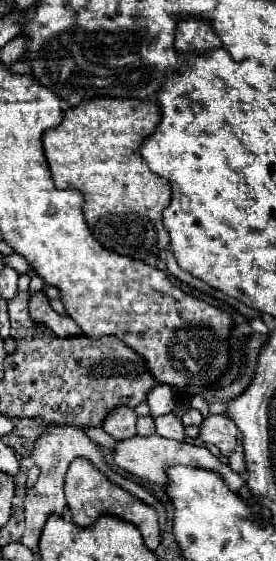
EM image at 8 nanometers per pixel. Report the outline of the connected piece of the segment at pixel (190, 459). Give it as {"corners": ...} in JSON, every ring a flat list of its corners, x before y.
{"corners":[[150,435,150,437,132,437,132,439,126,439,126,441,120,441,114,449,114,461,118,467,126,469,128,473,136,475,136,477,142,477,142,479,148,479,152,483,158,483,158,485,166,485,168,483,168,475,166,475,166,469,172,467,174,463,184,463,184,465,190,465,190,467,196,467,196,469,208,469,208,471,214,471,216,475,220,475,224,479,224,483,230,487,230,491,238,493,240,487,244,485,242,477,238,473,234,473,228,465,220,463,218,457,204,445,196,447,196,445,190,445,186,441,174,441,174,439,164,439,160,435]]}

